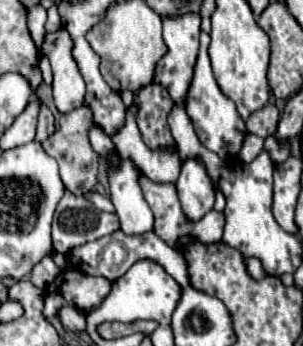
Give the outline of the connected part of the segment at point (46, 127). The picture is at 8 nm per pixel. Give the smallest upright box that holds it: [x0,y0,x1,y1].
[36,105,54,141]

